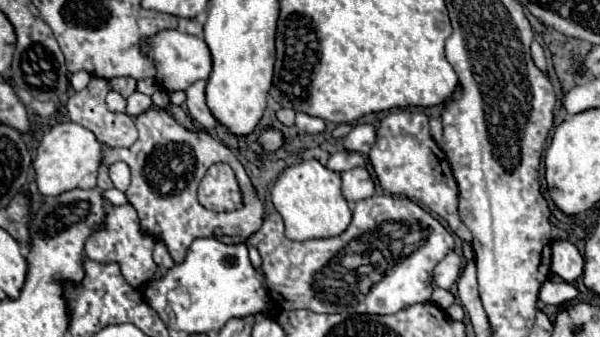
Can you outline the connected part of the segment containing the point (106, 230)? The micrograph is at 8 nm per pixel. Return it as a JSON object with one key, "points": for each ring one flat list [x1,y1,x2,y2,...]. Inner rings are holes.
{"points":[[112,206,104,216,102,226,90,234,90,238,86,240,86,246,84,246,86,256,90,260,118,262,126,282,134,288,140,288,142,284,150,282,158,270,158,266,152,260,152,248,154,248,154,240,140,234,138,216,132,206]]}

